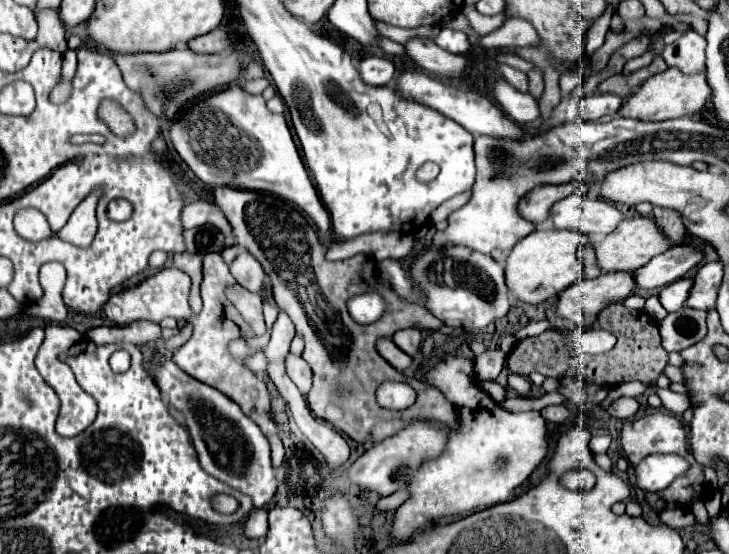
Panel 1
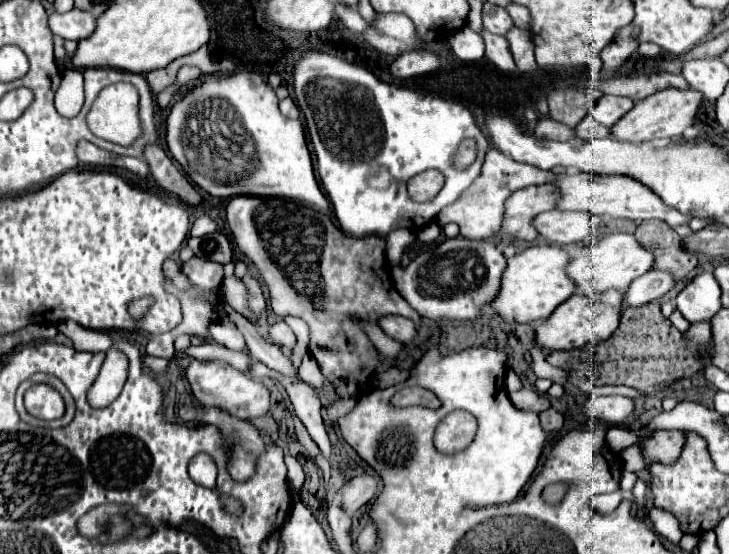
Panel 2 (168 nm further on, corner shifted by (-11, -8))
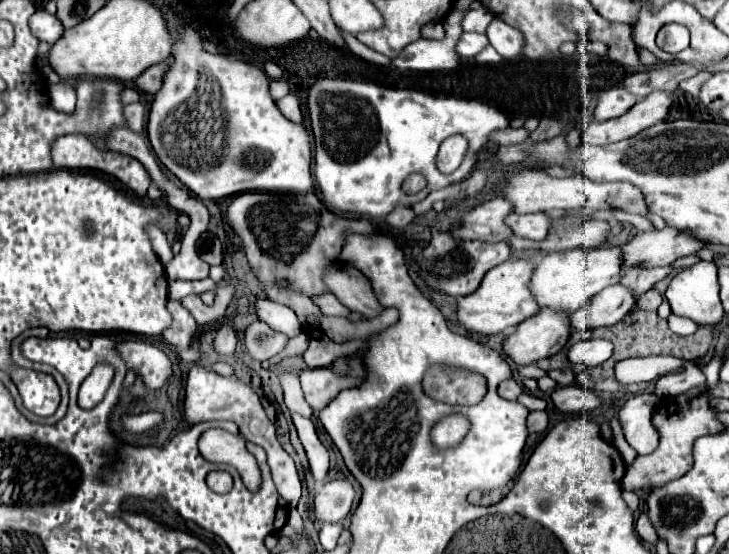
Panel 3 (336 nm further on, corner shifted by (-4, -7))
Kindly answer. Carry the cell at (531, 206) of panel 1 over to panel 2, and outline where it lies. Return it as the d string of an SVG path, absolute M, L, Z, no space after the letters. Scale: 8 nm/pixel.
M554 184L528 186L514 192L504 204L504 220L502 234L512 240L530 242L536 236L536 228L532 228L532 218L540 212L552 210L556 206L556 188Z

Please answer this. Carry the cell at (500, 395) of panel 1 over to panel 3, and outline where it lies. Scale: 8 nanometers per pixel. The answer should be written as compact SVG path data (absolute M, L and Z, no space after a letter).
M521 393L521 395L517 397L517 401L519 401L521 405L525 405L530 412L543 411L545 410L545 405L547 405L543 399L533 397L533 395L527 395L527 393Z

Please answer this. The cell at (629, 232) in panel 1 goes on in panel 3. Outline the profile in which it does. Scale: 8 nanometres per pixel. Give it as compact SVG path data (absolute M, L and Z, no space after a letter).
M603 245L603 247L577 247L559 253L547 253L531 279L531 291L539 303L539 307L553 307L565 313L579 311L605 287L619 283L623 277L623 255L619 245Z

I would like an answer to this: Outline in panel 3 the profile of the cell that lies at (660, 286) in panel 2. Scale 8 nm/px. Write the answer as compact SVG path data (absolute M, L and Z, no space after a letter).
M621 283L611 285L599 295L595 295L589 305L571 315L573 327L583 331L583 329L615 325L633 309L633 305L635 305L635 295L633 291L629 291L629 287Z

